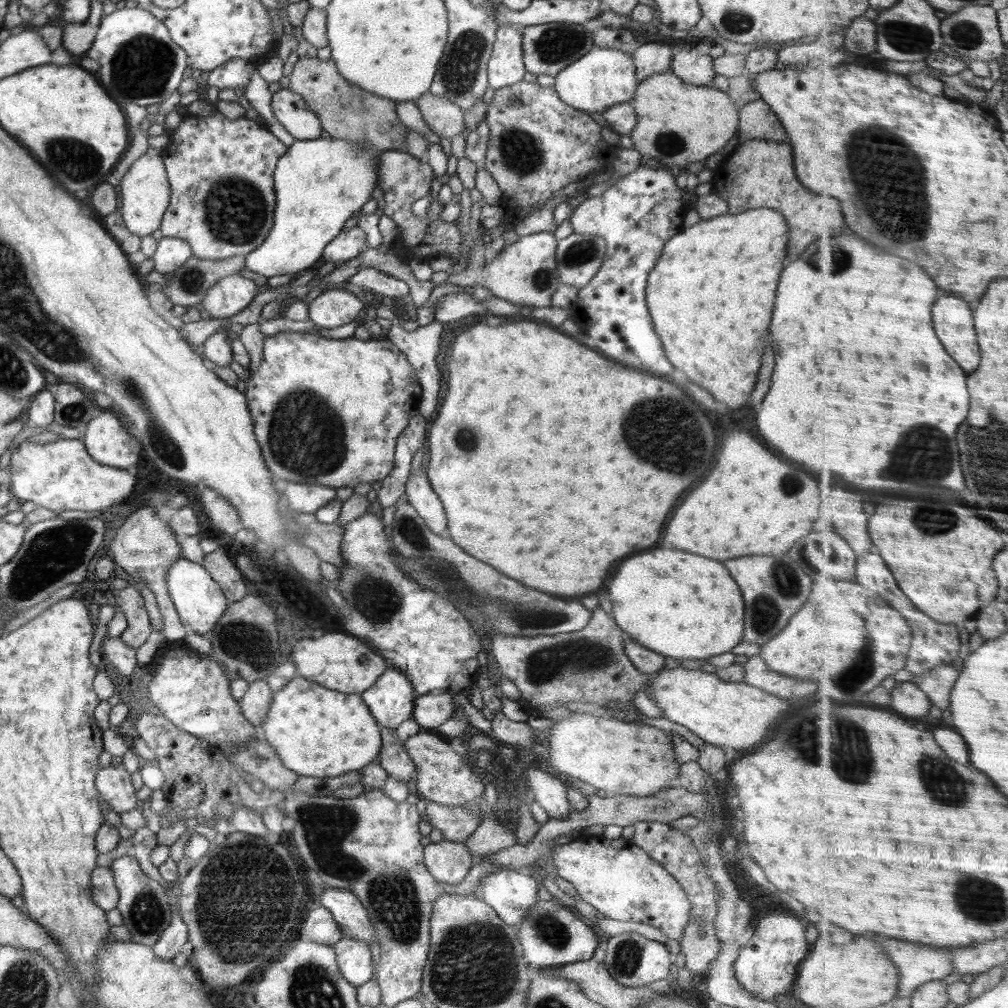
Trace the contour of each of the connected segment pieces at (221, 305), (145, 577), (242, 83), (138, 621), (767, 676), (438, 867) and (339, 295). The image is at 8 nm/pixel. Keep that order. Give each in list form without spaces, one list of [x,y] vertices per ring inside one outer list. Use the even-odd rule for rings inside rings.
[[[237,273],[221,278],[211,286],[201,304],[212,319],[231,318],[244,310],[258,293],[253,280]]]
[[[151,507],[136,510],[117,530],[114,540],[112,540],[112,553],[109,558],[132,576],[134,582],[140,583],[142,581],[150,587],[162,615],[164,626],[162,632],[165,638],[167,640],[184,640],[188,627],[181,622],[169,597],[168,588],[166,588],[166,573],[181,556],[180,546],[168,526],[166,514],[167,512],[156,513]]]
[[[230,58],[228,63],[223,63],[222,66],[218,66],[207,74],[207,83],[210,87],[219,89],[231,88],[234,90],[238,87],[248,87],[254,68],[256,64],[244,58]]]
[[[135,587],[114,589],[116,607],[120,608],[127,618],[127,627],[121,639],[134,649],[140,647],[148,638],[152,628],[140,592]]]
[[[760,654],[750,657],[748,662],[742,666],[745,674],[744,682],[769,692],[779,699],[788,700],[788,698],[792,698],[792,694],[794,694],[794,698],[802,698],[802,696],[816,692],[816,682],[782,676],[782,674],[774,672],[762,661]]]
[[[442,839],[423,847],[423,863],[438,882],[458,886],[470,872],[472,861],[465,843]]]
[[[344,289],[325,290],[307,305],[309,319],[322,328],[338,328],[356,321],[360,312],[366,308],[356,295]]]

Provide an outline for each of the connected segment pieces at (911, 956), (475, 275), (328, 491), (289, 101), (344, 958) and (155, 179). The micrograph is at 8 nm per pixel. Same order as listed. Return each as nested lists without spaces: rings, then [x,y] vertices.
[[[886,940],[882,946],[890,952],[890,959],[901,970],[898,998],[909,998],[921,986],[956,973],[953,950],[939,946],[922,946],[904,940]]]
[[[551,232],[520,236],[518,241],[506,245],[499,253],[494,254],[492,261],[480,269],[468,266],[463,273],[450,272],[445,282],[466,288],[479,284],[491,290],[494,297],[518,304],[526,310],[550,307],[552,295],[562,285],[557,271],[556,251],[557,240]]]
[[[276,479],[275,486],[285,496],[286,506],[300,514],[315,514],[336,496],[337,489],[321,484],[302,484],[282,479]]]
[[[288,87],[273,93],[271,108],[274,117],[295,140],[316,140],[322,136],[321,122],[310,112],[298,93]]]
[[[343,936],[334,945],[334,950],[341,975],[352,986],[362,986],[372,978],[374,966],[370,945]]]
[[[150,146],[146,153],[130,166],[120,182],[122,208],[119,210],[124,226],[139,237],[151,235],[161,227],[163,214],[169,205],[171,190],[161,151],[161,149],[154,149]]]

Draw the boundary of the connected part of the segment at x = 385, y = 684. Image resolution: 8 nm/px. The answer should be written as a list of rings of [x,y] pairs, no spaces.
[[[390,665],[361,697],[380,726],[396,729],[412,717],[417,695],[406,675]]]

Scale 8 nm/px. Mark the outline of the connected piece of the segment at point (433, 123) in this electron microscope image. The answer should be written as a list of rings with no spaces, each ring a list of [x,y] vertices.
[[[428,90],[415,103],[430,130],[439,138],[452,139],[464,133],[464,112],[450,99],[435,96]]]

